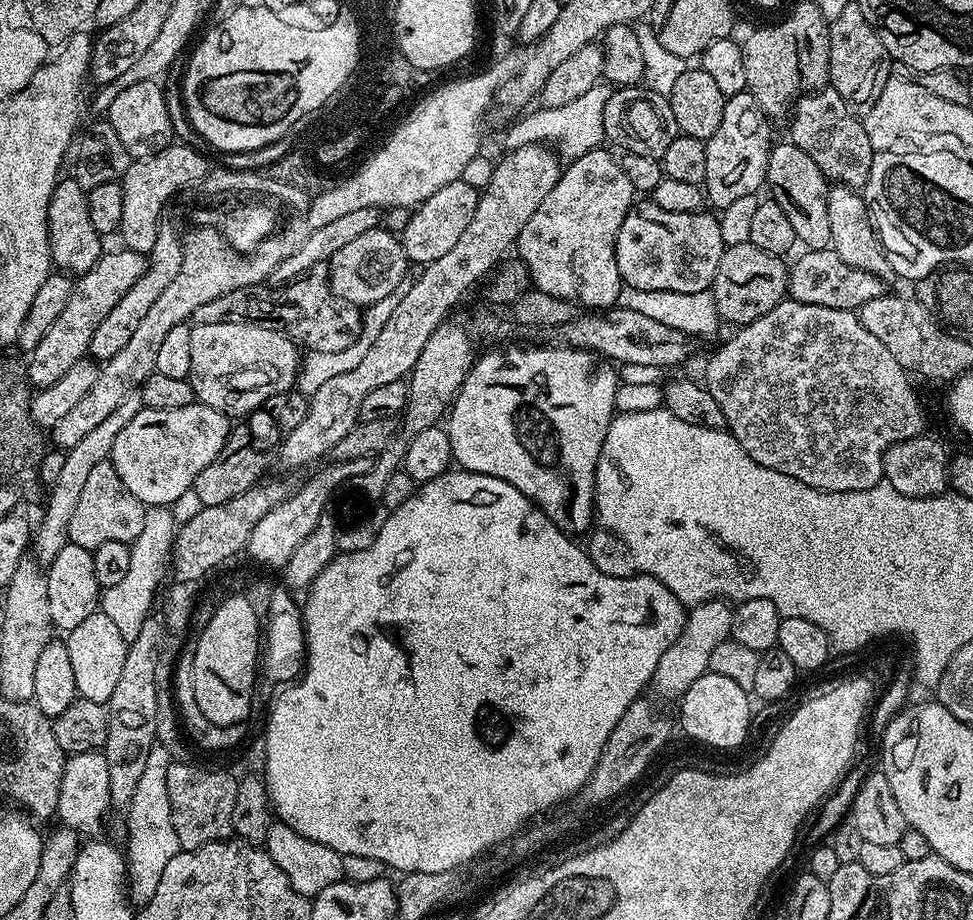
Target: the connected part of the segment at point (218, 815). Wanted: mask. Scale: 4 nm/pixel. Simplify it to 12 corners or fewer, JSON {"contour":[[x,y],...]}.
{"contour":[[173,762],[174,830],[185,852],[233,835],[237,777]]}

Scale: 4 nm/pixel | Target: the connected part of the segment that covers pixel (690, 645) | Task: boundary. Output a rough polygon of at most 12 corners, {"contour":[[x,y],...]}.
{"contour":[[695,605],[662,654],[651,691],[679,701],[732,635],[733,605]]}

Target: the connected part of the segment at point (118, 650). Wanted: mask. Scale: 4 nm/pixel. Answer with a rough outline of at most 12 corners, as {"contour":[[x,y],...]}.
{"contour":[[98,610],[67,633],[77,693],[107,705],[129,641]]}

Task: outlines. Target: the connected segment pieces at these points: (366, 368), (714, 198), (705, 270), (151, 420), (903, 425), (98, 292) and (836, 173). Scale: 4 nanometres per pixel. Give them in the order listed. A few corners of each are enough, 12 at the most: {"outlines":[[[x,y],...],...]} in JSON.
{"outlines":[[[546,144],[495,161],[462,238],[403,289],[362,362],[312,395],[279,463],[323,461],[366,394],[513,251],[554,190]],[[746,90],[706,141],[702,185],[723,210],[768,179],[773,125]],[[633,203],[618,274],[635,290],[711,289],[726,247],[708,210]],[[141,407],[110,457],[145,506],[171,506],[218,458],[229,417]],[[785,298],[702,383],[754,462],[870,490],[925,431],[856,312]],[[121,247],[79,273],[27,361],[39,390],[89,355],[98,322],[142,278],[148,256]],[[831,86],[791,113],[791,143],[833,185],[863,189],[864,121]]]}

